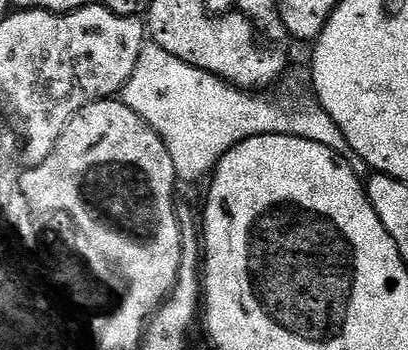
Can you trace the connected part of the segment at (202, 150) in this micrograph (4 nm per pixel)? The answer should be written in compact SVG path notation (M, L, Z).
M154 43L144 44L121 100L165 143L174 176L180 182L199 181L214 174L219 160L237 143L270 133L321 143L321 147L329 147L336 157L345 159L353 175L363 179L369 173L365 159L341 135L341 127L314 100L287 97L284 101L270 101L262 92L241 90L209 71L181 63L177 55L169 55Z

